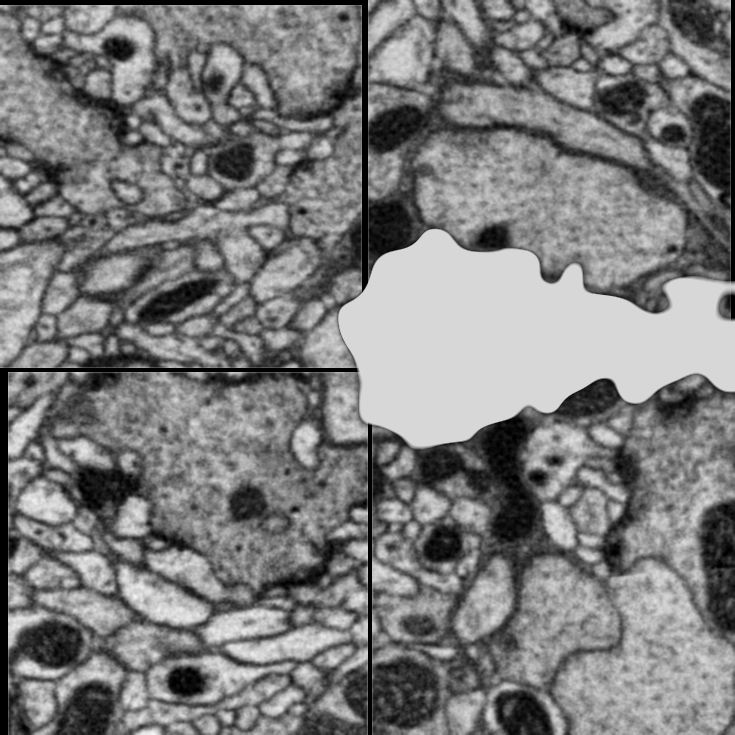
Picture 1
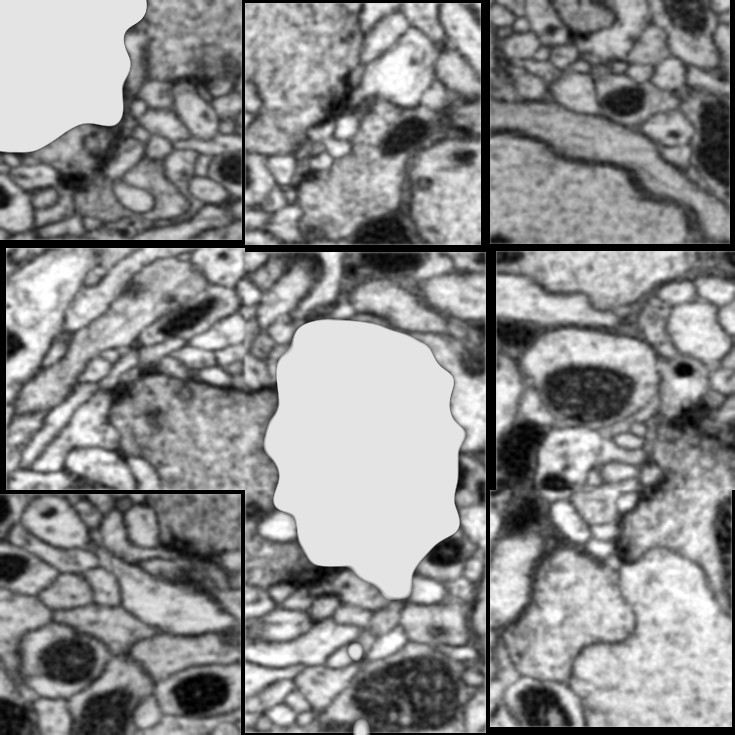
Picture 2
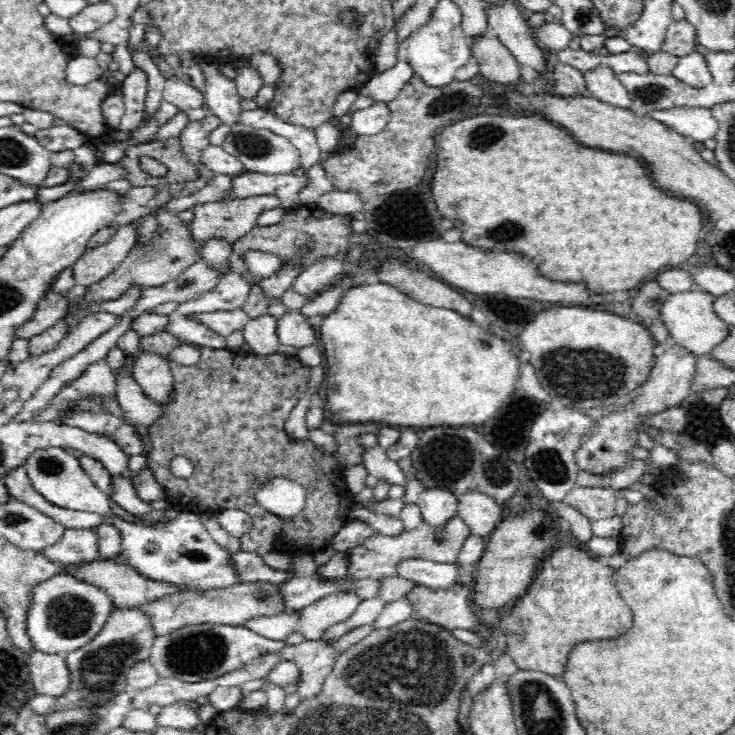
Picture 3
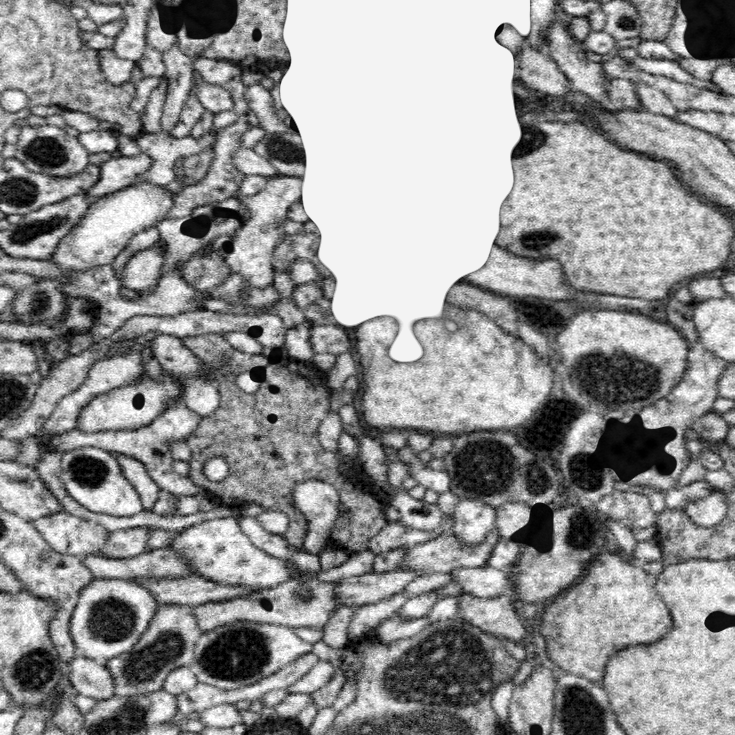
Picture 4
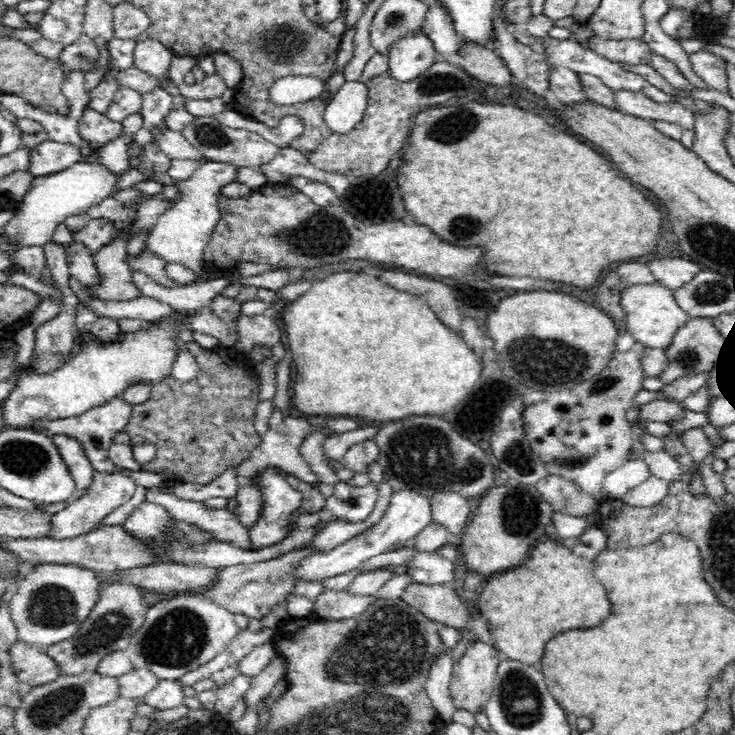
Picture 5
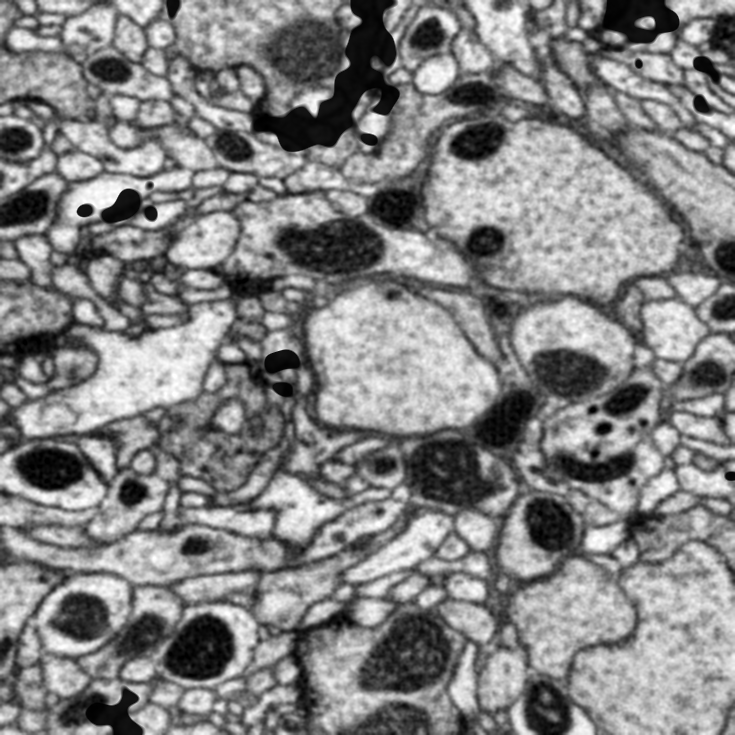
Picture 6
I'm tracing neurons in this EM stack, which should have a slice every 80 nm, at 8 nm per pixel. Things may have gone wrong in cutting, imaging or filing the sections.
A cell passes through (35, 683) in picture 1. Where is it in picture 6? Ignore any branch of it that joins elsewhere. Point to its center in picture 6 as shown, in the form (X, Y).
(64, 678)

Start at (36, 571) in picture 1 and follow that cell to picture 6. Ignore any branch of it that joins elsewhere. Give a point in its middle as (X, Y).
(131, 497)

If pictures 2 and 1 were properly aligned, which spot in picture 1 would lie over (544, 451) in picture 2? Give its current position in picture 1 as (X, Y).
(527, 444)

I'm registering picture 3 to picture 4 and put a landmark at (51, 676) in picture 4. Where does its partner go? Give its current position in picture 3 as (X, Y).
(13, 672)

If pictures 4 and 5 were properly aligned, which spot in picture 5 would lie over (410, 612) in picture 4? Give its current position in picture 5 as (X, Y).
(347, 596)

